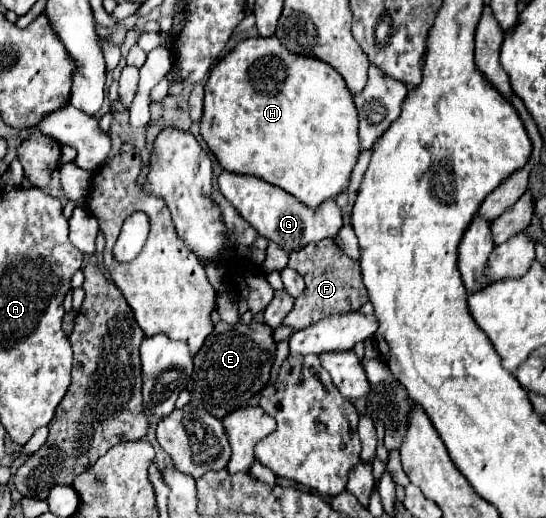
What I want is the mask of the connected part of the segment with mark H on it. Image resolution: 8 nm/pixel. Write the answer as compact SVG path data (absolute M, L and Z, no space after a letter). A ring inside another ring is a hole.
M255 37L255 39L245 39L245 41L237 43L235 49L231 53L227 53L211 69L211 75L209 75L207 85L205 85L205 107L203 107L203 119L201 119L201 135L203 135L205 143L209 145L209 149L215 153L219 165L231 173L257 175L259 179L265 179L271 185L285 189L287 193L291 193L295 199L299 199L309 209L317 209L317 205L321 205L327 199L335 199L339 193L343 193L349 187L351 171L353 171L357 157L359 157L359 151L361 151L357 127L359 127L359 115L357 115L357 109L353 105L353 97L351 97L349 89L345 87L343 77L331 65L325 65L323 61L317 61L313 57L295 55L295 53L287 51L275 37L267 37L267 39Z

